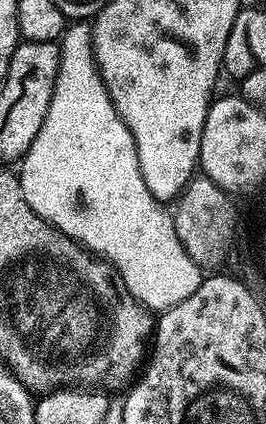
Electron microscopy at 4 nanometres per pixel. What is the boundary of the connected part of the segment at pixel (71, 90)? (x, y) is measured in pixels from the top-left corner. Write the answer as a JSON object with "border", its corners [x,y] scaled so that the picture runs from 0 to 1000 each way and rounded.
{"border":[[[256,57],[218,108],[222,189],[199,205],[184,262],[169,271],[169,290],[154,290],[154,309],[139,309],[139,328],[124,328],[124,347],[109,347],[86,368],[86,401],[64,408],[86,467],[124,498],[139,498],[139,507],[154,507],[154,517],[414,616],[462,651],[466,677],[534,719],[571,733],[647,729],[680,715],[680,705],[711,705],[711,696],[741,686],[767,646],[695,592],[658,542],[647,505],[613,502],[617,486],[586,474],[560,441],[545,441],[500,318],[440,271],[357,146],[342,59]]]}

